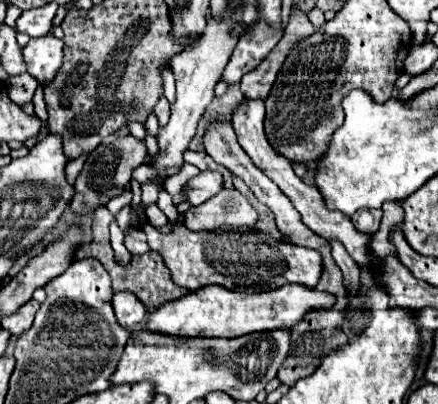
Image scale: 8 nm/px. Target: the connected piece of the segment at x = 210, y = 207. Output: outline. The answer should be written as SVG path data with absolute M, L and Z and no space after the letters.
M221 190L201 206L183 212L183 224L191 230L213 230L219 226L253 226L257 212L239 190Z

